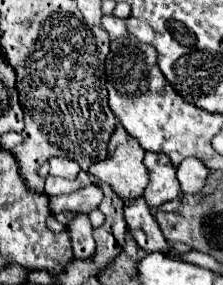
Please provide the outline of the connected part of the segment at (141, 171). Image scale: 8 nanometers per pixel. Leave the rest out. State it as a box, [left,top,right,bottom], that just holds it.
[88,126,148,200]

